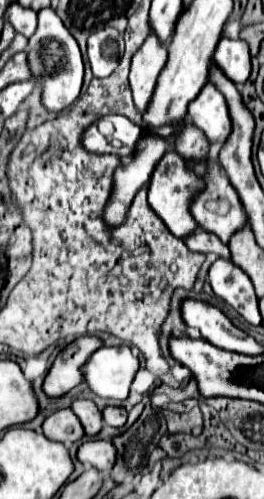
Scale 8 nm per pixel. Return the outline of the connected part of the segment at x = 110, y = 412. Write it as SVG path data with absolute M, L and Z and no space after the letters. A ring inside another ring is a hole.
M105 407L103 419L111 427L123 427L125 421L127 421L127 411L123 407Z

